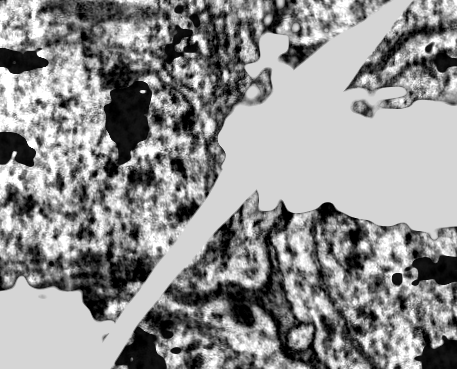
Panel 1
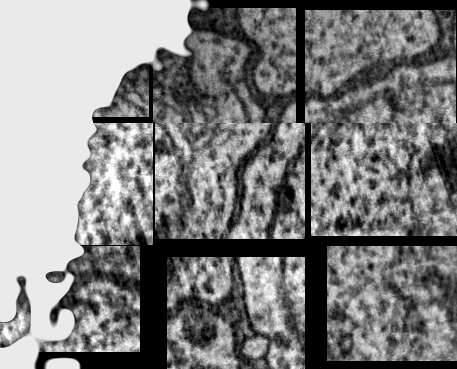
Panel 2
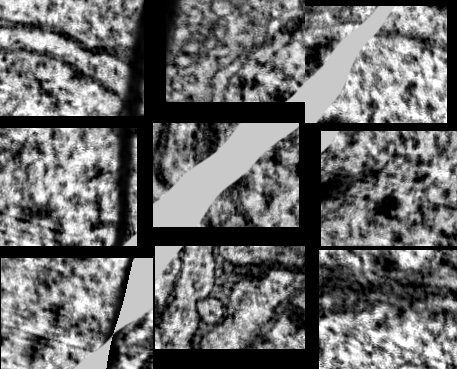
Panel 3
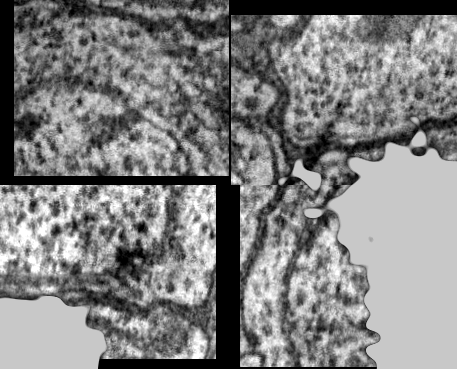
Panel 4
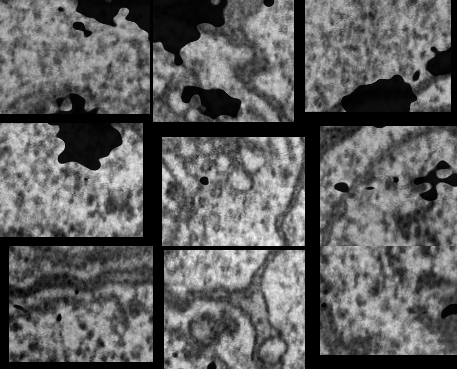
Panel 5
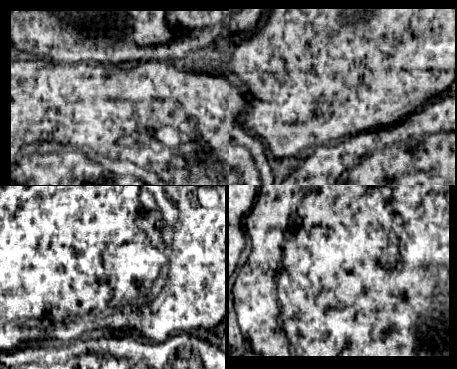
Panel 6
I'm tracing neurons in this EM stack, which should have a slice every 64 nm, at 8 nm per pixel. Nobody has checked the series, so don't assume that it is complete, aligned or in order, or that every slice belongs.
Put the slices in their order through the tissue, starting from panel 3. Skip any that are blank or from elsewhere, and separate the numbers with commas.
3, 1, 2, 4, 6, 5

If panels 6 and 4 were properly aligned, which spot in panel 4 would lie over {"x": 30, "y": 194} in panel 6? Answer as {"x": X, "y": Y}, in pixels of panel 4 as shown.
{"x": 58, "y": 144}

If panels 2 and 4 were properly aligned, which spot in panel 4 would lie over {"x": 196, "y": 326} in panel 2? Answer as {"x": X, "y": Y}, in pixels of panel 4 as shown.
{"x": 167, "y": 334}

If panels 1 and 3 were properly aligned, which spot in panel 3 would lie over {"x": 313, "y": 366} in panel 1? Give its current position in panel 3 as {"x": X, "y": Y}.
{"x": 198, "y": 336}

